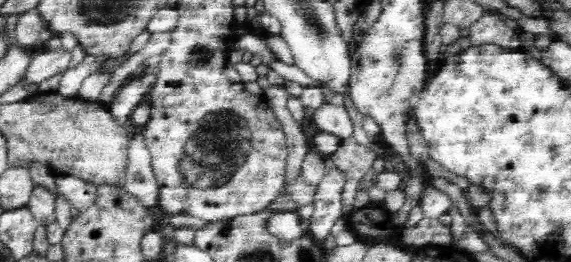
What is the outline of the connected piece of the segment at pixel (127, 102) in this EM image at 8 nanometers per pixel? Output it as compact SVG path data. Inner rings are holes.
M142 73L117 93L115 100L108 105L111 120L115 125L123 127L123 130L125 130L125 127L129 125L129 115L140 104L143 104L145 94L150 91L155 82L155 74L146 75Z

